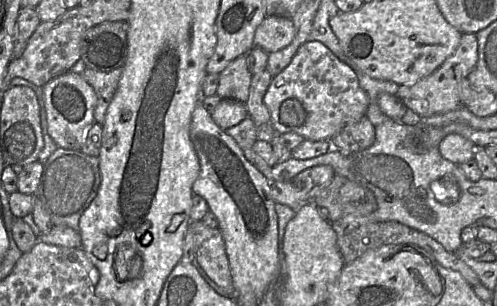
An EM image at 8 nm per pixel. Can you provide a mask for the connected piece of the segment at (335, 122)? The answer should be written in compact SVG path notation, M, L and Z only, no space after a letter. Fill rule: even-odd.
M306 41L301 45L289 65L273 77L264 103L270 113L270 123L278 134L296 133L305 140L329 140L344 127L360 121L369 106L369 97L360 87L357 74L346 63L319 41Z

